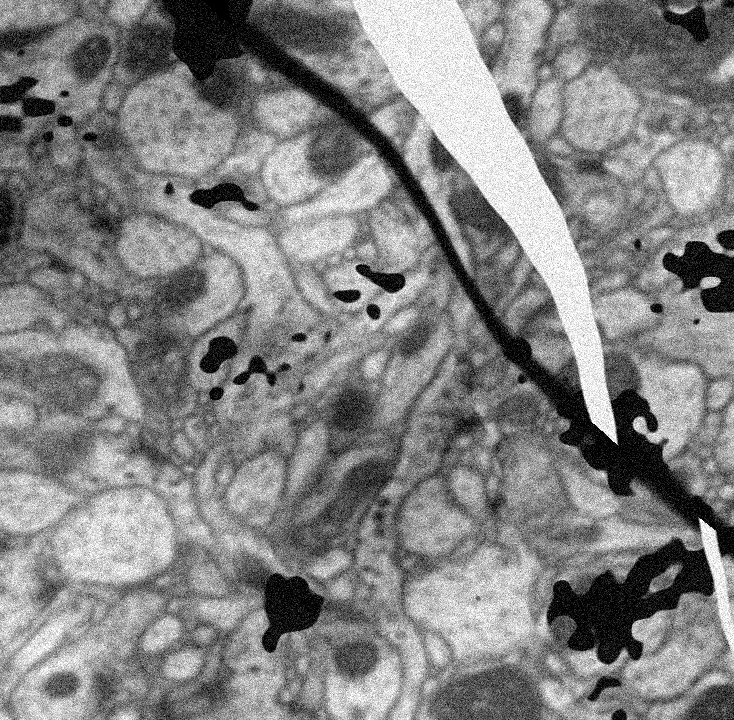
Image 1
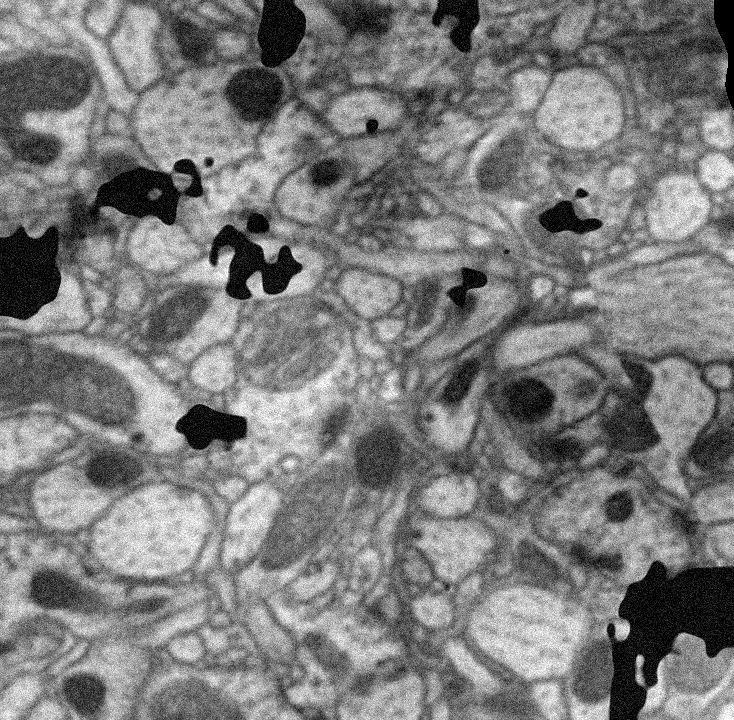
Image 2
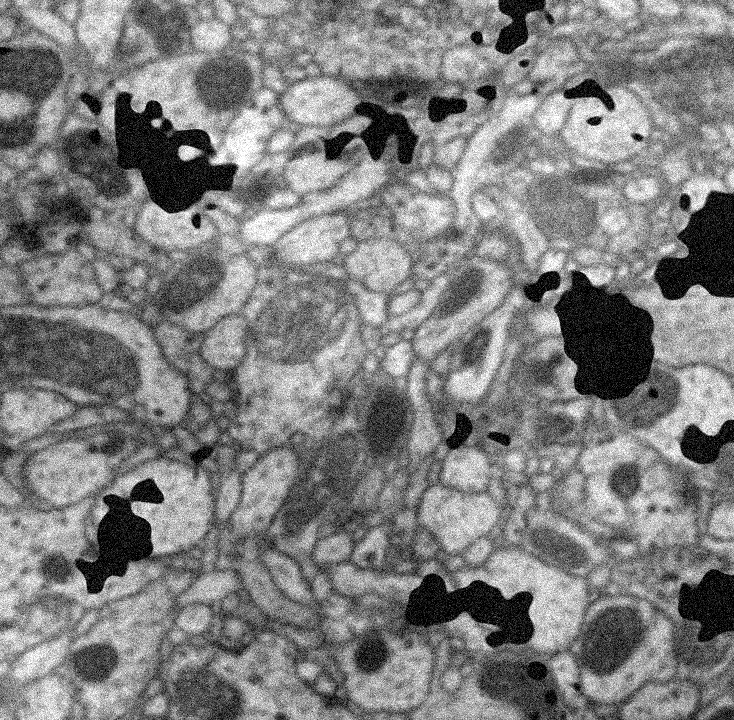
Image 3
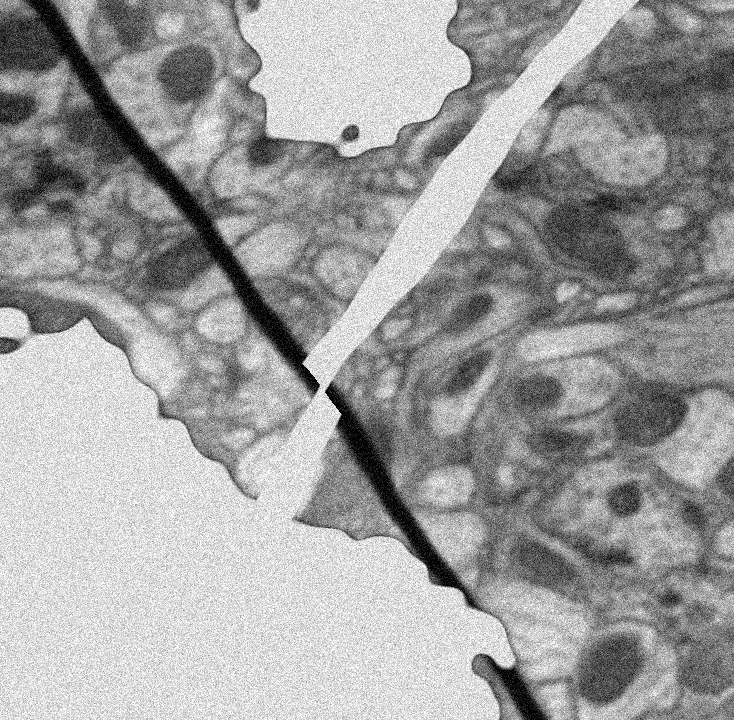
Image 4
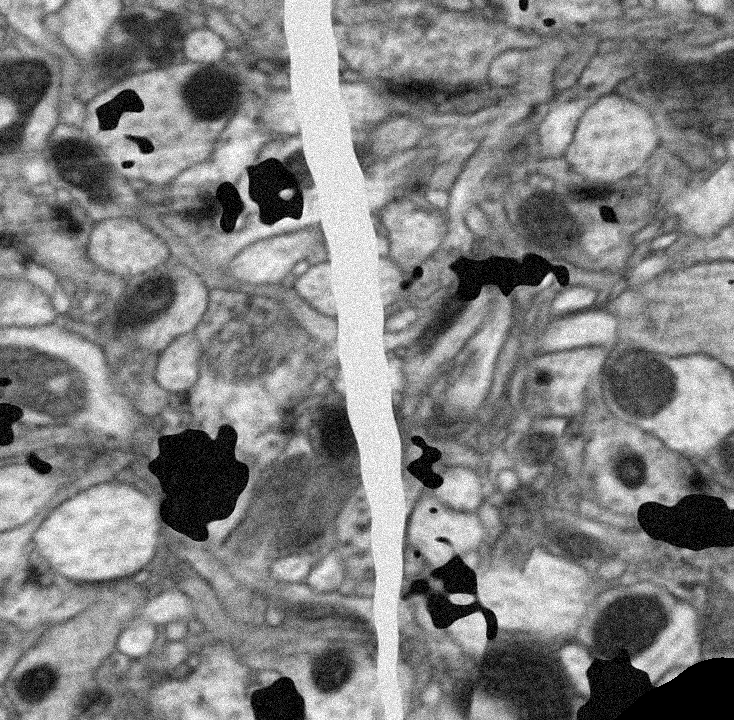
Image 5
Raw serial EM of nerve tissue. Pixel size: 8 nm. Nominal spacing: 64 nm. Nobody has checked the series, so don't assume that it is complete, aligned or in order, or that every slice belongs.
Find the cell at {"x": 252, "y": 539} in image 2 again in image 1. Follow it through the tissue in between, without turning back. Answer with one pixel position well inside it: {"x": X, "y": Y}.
{"x": 259, "y": 486}

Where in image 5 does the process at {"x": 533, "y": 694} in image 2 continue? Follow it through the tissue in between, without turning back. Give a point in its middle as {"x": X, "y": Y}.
{"x": 577, "y": 657}

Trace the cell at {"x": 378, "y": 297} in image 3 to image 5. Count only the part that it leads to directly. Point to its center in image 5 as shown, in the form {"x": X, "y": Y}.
{"x": 323, "y": 328}

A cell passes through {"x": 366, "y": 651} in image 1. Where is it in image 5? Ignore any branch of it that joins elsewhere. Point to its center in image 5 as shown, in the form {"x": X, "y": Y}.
{"x": 349, "y": 687}

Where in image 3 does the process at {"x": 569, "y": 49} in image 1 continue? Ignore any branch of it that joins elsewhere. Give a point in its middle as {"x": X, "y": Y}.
{"x": 551, "y": 70}

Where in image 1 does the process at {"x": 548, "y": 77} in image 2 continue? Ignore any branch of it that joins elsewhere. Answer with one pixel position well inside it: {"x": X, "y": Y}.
{"x": 546, "y": 115}

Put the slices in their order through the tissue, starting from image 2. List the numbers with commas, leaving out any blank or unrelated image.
2, 4, 3, 5, 1

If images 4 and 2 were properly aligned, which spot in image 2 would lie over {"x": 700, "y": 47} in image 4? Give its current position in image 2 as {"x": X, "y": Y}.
{"x": 693, "y": 11}

